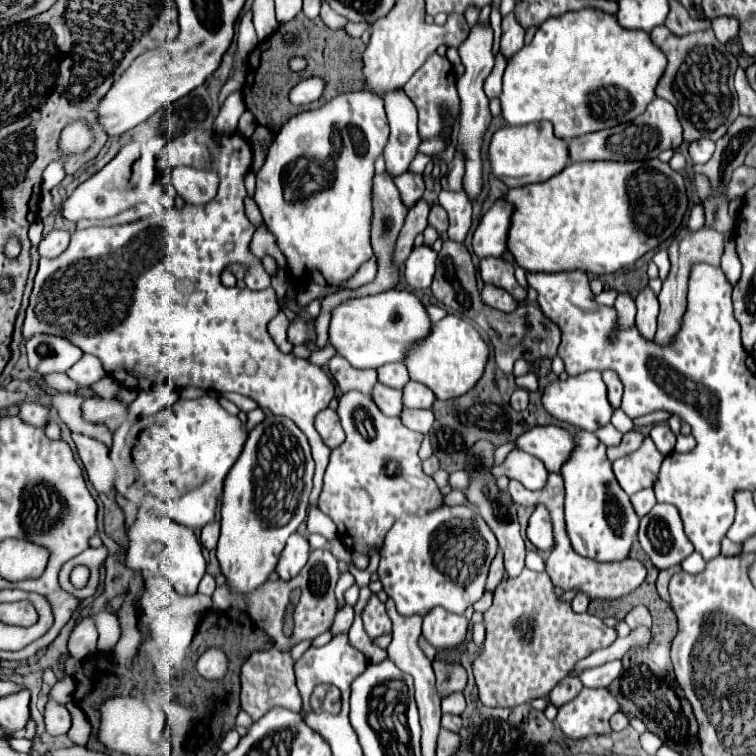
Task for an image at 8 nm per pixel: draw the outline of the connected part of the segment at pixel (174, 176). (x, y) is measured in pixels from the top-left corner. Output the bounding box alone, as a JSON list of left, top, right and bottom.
[171,167,217,205]

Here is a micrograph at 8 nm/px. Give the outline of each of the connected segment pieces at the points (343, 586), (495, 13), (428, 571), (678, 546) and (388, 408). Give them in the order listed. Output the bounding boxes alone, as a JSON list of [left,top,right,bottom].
[[335,571,355,605],[490,6,502,56],[377,505,497,615],[639,503,693,569],[373,383,403,417]]

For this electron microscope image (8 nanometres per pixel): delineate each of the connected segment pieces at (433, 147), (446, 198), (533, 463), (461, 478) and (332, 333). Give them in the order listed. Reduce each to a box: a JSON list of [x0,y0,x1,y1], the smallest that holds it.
[[419,139,445,155],[439,191,471,243],[490,449,549,491],[449,470,470,489],[329,289,433,369]]

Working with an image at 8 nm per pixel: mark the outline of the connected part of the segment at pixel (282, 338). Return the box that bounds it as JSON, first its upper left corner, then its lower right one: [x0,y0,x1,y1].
[269,314,293,353]

